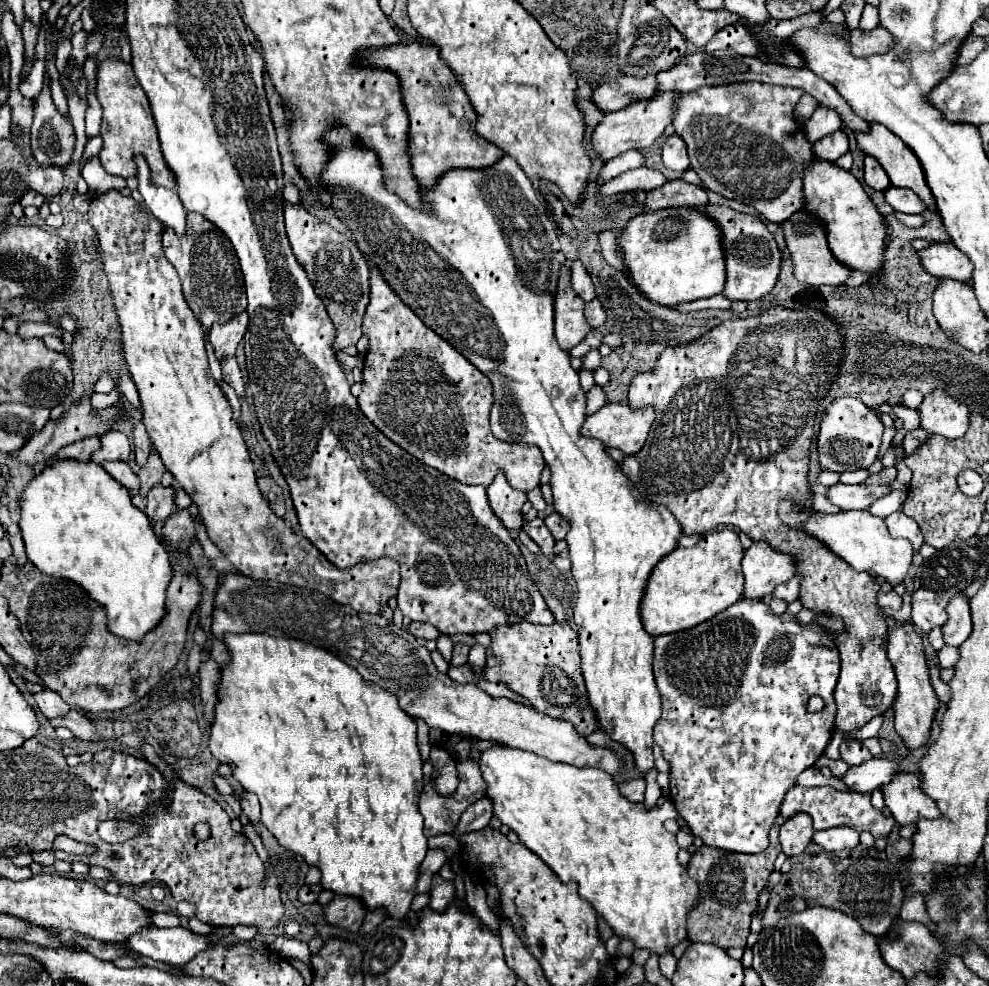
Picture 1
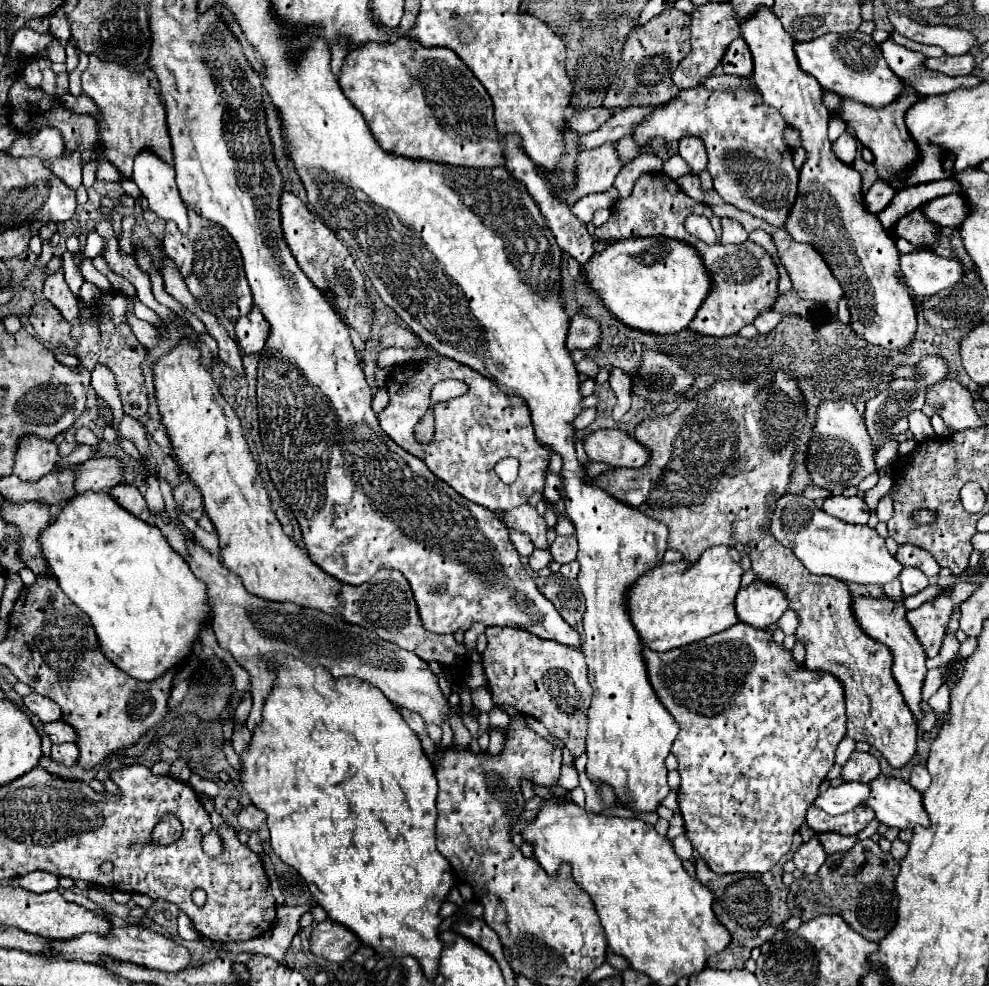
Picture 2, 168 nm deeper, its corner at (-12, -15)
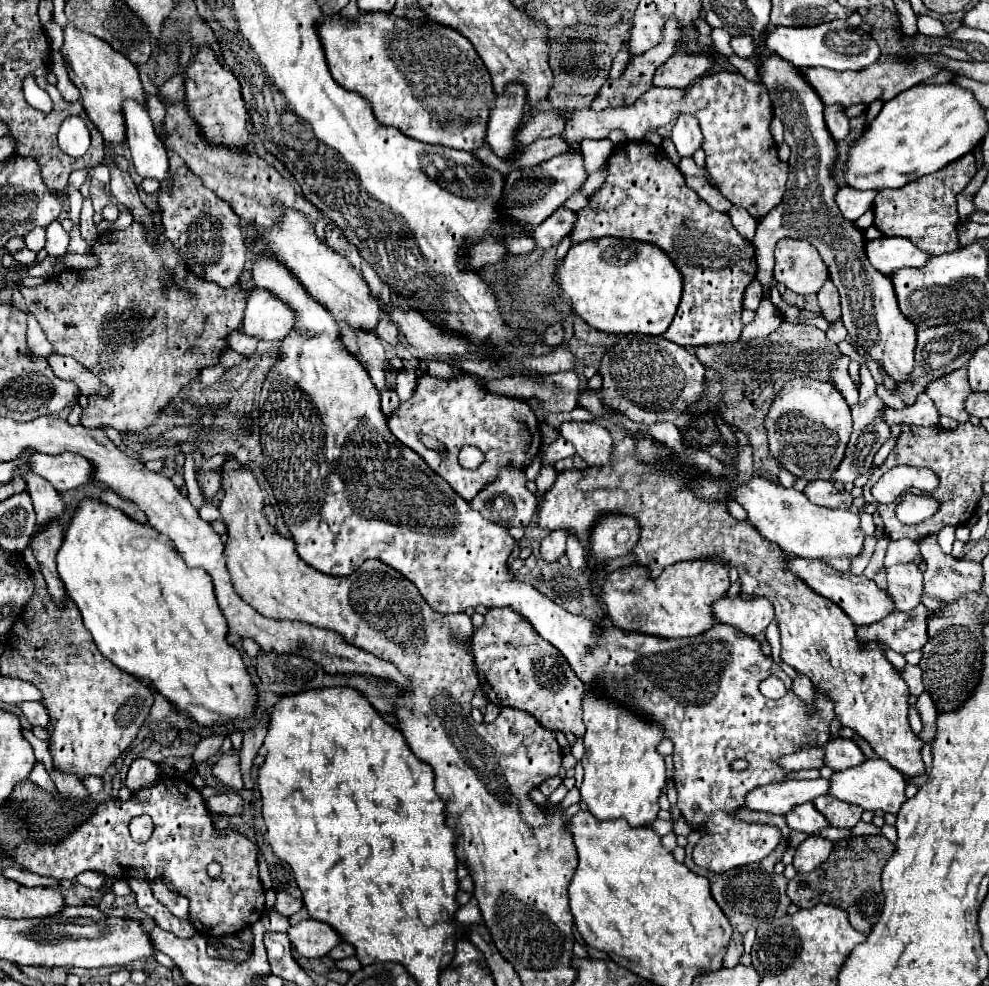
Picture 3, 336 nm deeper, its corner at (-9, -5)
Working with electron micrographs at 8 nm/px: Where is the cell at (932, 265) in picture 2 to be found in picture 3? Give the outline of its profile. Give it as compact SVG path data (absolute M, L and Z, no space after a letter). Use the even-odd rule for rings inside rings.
M879 237L873 241L865 241L865 253L871 265L883 275L889 275L899 267L925 265L925 261L929 259L927 253L921 253L905 237Z

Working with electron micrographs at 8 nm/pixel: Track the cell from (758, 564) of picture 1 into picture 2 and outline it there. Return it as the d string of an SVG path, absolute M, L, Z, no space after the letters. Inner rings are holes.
M754 579L736 595L736 613L740 621L756 629L770 629L786 609L786 593L780 587L762 579Z

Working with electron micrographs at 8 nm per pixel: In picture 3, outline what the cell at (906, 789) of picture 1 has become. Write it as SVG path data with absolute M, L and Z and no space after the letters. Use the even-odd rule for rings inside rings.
M869 759L857 767L849 767L845 771L835 771L829 779L829 795L839 801L845 801L845 803L855 803L869 811L883 809L893 815L897 815L901 805L907 801L905 777L883 759Z

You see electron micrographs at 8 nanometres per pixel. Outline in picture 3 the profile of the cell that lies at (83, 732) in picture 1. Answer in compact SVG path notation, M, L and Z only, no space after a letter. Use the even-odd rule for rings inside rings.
M23 701L23 703L19 703L17 705L21 711L23 711L23 715L25 715L25 719L31 723L31 725L41 725L41 727L47 727L47 713L45 713L45 705L41 705L41 701L37 701L37 703L33 703L33 701Z

